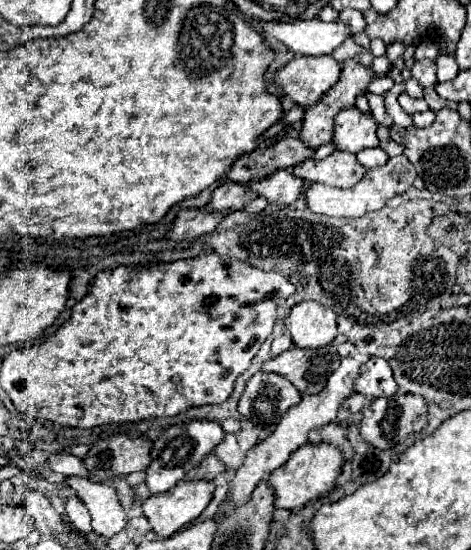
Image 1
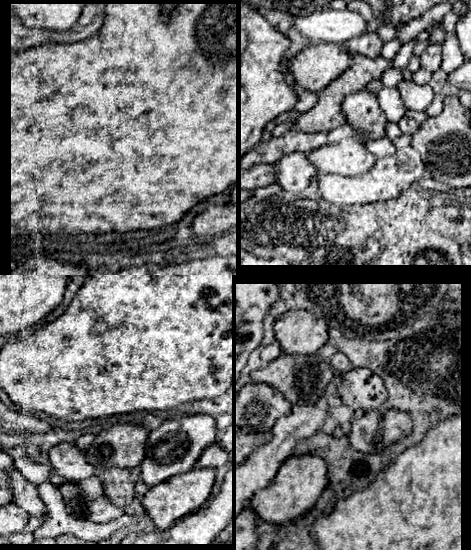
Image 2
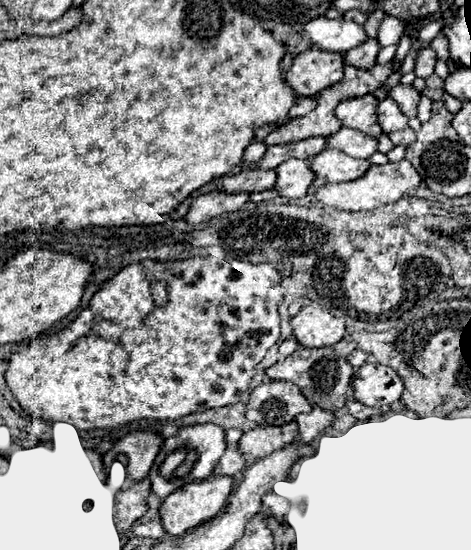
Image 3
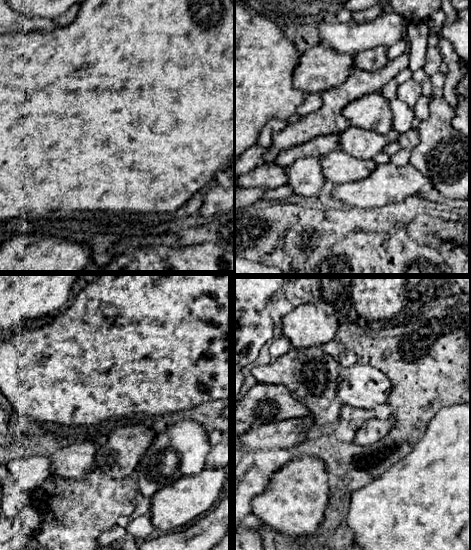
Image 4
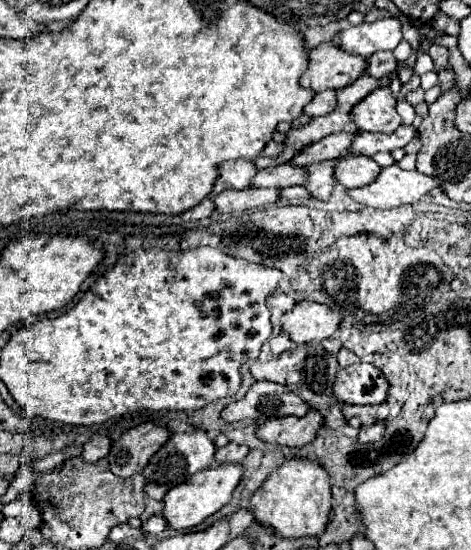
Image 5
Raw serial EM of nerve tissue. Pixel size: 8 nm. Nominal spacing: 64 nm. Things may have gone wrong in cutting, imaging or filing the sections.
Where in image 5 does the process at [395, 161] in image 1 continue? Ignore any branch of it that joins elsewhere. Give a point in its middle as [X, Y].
[393, 188]

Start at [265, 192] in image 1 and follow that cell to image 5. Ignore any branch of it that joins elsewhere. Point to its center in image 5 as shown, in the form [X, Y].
[321, 176]

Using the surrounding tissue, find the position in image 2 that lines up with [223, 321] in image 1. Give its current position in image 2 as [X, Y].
[219, 314]

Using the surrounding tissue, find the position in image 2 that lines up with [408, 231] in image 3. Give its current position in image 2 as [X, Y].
[419, 223]

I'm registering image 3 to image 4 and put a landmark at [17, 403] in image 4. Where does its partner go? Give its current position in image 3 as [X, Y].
[31, 406]

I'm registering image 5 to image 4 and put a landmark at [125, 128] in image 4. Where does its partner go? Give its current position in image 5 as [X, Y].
[128, 133]

